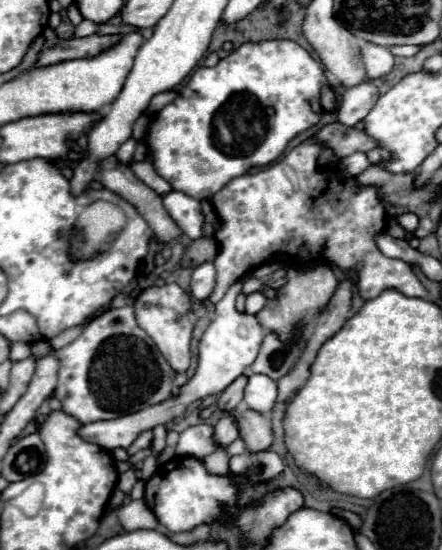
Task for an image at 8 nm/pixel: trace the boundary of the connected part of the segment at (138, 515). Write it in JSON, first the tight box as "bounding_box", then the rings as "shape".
{"bounding_box":[119,500,159,532],"shape":[[[131,500],[129,504],[123,504],[119,508],[119,520],[127,532],[143,530],[143,528],[153,530],[159,526],[155,514],[151,512],[151,508],[147,508],[143,500]]]}

